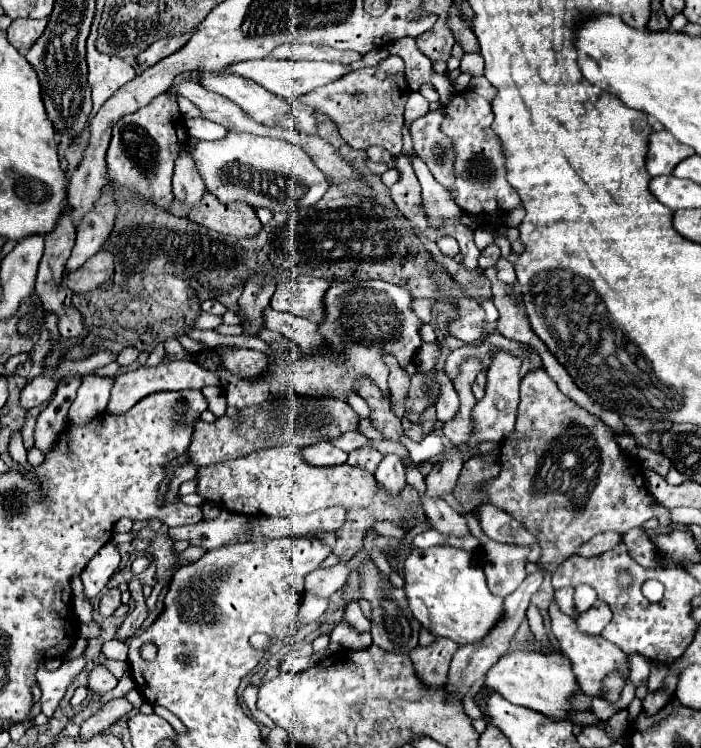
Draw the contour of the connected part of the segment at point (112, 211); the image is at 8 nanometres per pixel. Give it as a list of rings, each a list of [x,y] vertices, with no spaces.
[[[107,186],[105,192],[101,192],[99,200],[95,202],[93,210],[83,216],[77,228],[77,240],[73,246],[73,252],[65,264],[65,272],[71,274],[79,270],[93,254],[97,254],[111,234],[115,216],[117,216],[117,202],[113,186]]]

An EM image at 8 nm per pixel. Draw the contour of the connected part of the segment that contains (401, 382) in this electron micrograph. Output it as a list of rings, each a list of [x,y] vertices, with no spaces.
[[[383,354],[383,362],[389,368],[389,394],[393,400],[393,410],[397,416],[405,416],[405,396],[407,396],[407,388],[409,388],[409,376],[405,374],[405,370],[399,366],[397,358],[393,354]]]

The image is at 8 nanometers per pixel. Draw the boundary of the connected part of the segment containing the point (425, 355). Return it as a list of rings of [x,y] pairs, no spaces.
[[[435,342],[433,344],[421,344],[421,348],[417,350],[417,356],[415,356],[415,362],[417,362],[417,372],[431,372],[433,370],[433,364],[435,364],[435,354],[439,354],[439,348],[435,348]]]

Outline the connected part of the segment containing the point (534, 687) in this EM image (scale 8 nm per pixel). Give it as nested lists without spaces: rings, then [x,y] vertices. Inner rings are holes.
[[[509,652],[497,666],[487,672],[485,686],[505,696],[511,704],[537,710],[539,714],[551,720],[571,720],[577,726],[599,726],[601,720],[593,714],[593,708],[577,710],[571,700],[581,694],[577,678],[569,666],[569,660],[563,654],[537,654],[537,652]]]

